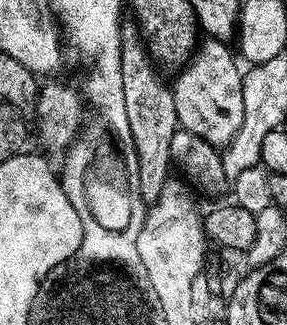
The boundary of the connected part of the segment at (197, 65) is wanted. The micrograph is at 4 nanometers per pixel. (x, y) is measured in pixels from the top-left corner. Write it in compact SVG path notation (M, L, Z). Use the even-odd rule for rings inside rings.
M207 37L190 61L177 71L178 79L172 82L179 127L219 148L229 145L244 121L244 101L241 96L244 74L241 69L238 71L239 59L230 48L225 42Z

